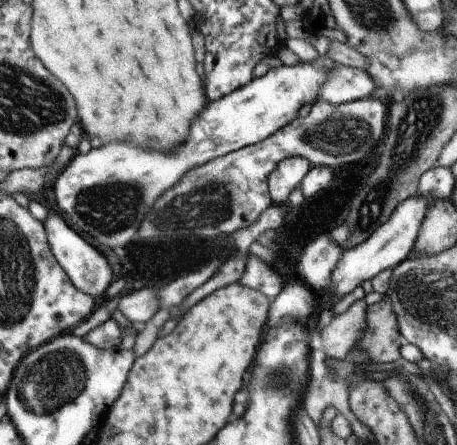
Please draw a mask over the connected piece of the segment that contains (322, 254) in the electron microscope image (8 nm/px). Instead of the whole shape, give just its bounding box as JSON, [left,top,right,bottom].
[298,233,344,293]

